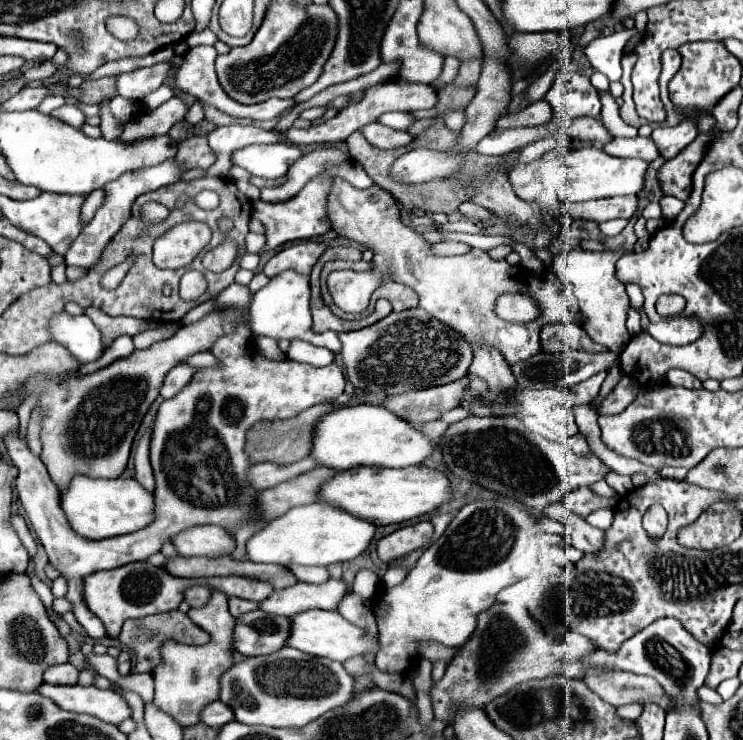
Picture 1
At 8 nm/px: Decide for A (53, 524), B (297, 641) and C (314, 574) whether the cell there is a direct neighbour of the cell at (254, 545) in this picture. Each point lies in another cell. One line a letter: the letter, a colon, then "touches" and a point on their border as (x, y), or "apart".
A: touches (251, 536)
B: apart
C: touches (307, 565)

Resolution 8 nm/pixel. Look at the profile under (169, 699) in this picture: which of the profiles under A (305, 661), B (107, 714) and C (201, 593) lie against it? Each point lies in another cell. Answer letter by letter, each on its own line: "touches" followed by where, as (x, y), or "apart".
A: touches (219, 681)
B: apart
C: touches (205, 605)

